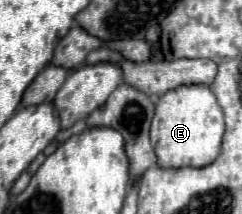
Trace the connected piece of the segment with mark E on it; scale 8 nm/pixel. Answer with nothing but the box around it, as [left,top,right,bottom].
[151,85,225,169]

